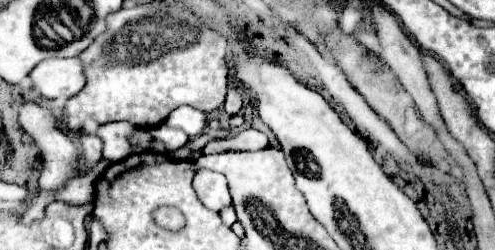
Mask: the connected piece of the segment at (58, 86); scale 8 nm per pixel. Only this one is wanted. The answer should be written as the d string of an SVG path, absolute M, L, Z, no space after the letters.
M47 59L41 61L29 79L33 89L41 93L43 99L65 101L79 93L85 85L85 75L79 59Z

